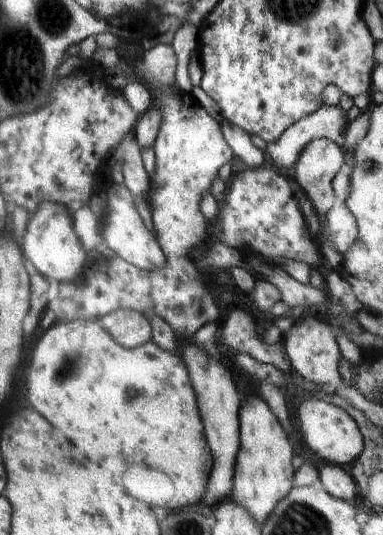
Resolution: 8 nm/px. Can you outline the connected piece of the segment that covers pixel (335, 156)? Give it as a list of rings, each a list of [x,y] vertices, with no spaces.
[[[315,139],[303,149],[301,152],[301,157],[299,161],[297,161],[297,165],[295,165],[295,175],[293,175],[294,181],[299,183],[300,188],[304,191],[305,195],[307,195],[310,201],[314,204],[315,210],[317,211],[319,221],[320,221],[320,232],[317,233],[319,237],[321,237],[321,251],[323,251],[323,258],[326,258],[330,264],[333,266],[335,272],[337,272],[343,261],[343,257],[331,245],[328,236],[328,228],[326,222],[326,213],[333,207],[333,189],[331,188],[331,181],[333,181],[333,177],[337,175],[337,172],[343,164],[348,161],[348,155],[345,154],[345,149],[343,149],[342,145],[337,145],[337,143],[333,143],[333,141],[329,141],[329,139]]]

